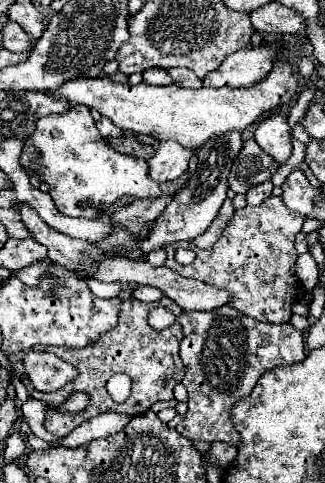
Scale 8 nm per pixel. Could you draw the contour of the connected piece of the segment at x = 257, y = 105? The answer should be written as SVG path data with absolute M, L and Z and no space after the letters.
M279 60L273 66L273 72L255 86L249 88L199 88L187 90L181 86L149 86L149 84L119 84L109 76L99 78L77 78L65 82L53 92L45 92L53 98L65 98L73 104L83 104L95 108L101 116L107 116L117 128L129 130L135 134L149 134L157 140L175 140L185 148L199 150L207 138L225 134L227 130L243 132L253 124L263 112L277 110L287 106L297 94L297 78L289 62Z

